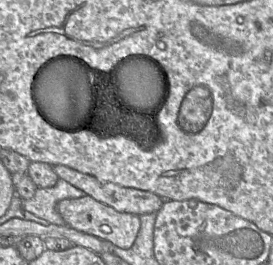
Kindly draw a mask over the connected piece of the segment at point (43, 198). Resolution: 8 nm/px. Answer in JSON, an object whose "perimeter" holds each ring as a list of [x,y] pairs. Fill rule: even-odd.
{"perimeter":[[[59,178],[53,187],[37,188],[32,198],[22,201],[22,208],[50,224],[64,226],[65,222],[56,209],[57,203],[62,199],[84,195],[86,194],[82,190]]]}

